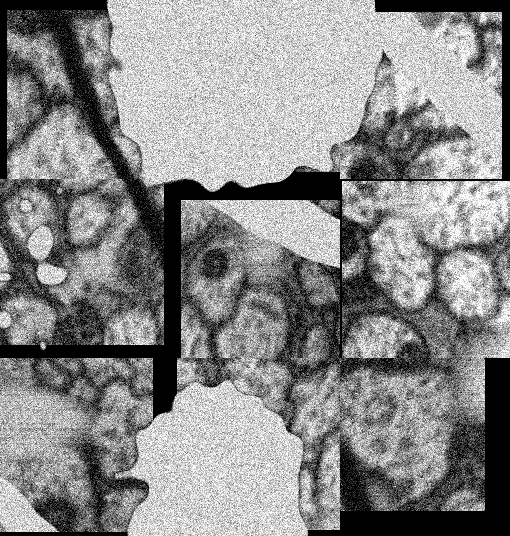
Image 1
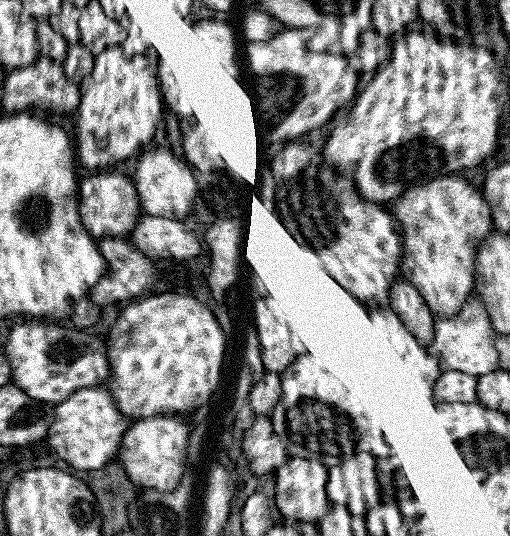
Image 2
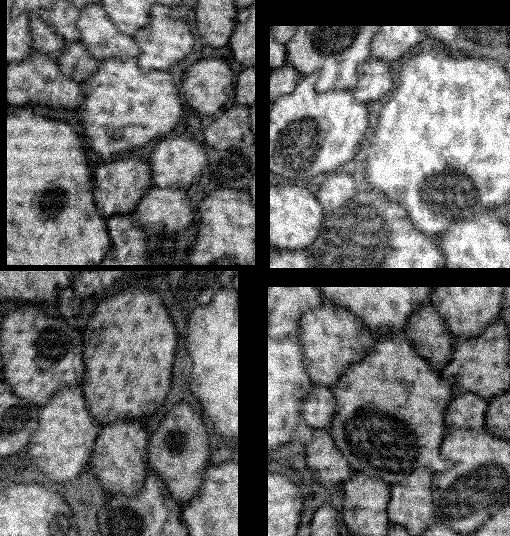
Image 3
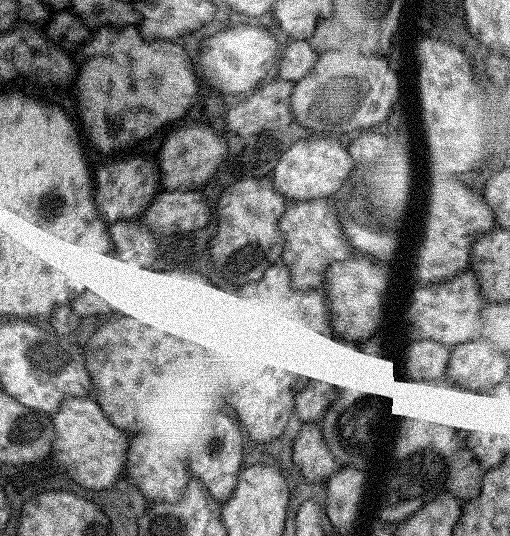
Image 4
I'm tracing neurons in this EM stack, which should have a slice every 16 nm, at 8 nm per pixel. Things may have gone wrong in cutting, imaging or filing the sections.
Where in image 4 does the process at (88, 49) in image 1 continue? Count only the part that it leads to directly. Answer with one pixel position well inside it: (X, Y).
(441, 213)

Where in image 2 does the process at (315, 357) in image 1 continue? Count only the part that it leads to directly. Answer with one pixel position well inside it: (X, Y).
(256, 517)

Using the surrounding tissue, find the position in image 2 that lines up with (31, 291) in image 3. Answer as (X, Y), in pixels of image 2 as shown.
(39, 305)

